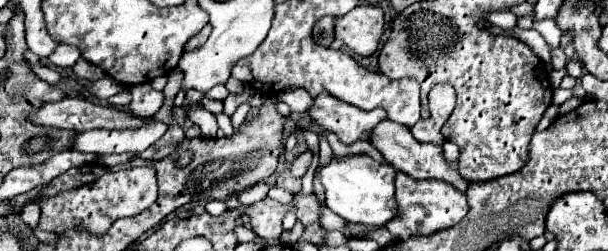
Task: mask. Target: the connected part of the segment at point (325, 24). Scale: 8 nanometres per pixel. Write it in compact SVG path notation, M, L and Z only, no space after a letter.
M325 16L317 21L312 32L315 41L317 41L319 45L329 47L334 40L334 26L335 18L332 16Z

